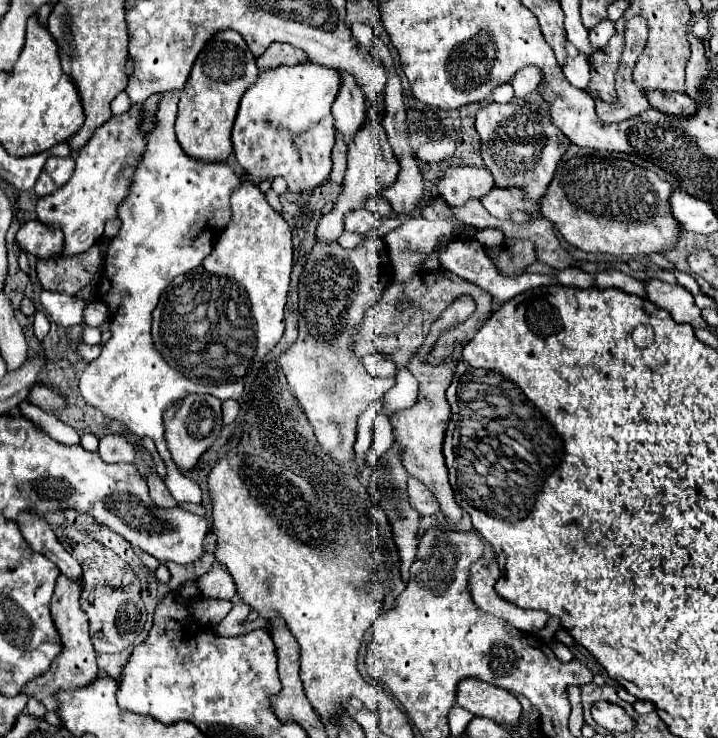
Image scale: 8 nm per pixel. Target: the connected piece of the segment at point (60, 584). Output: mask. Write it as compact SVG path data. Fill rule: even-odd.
M62 573L58 575L50 611L52 611L52 621L62 637L64 649L62 649L62 655L58 655L58 659L54 659L54 663L50 665L50 669L44 675L40 675L38 679L34 679L34 683L28 683L24 687L24 693L28 697L36 697L38 701L42 701L48 711L58 711L58 699L56 699L58 691L88 687L90 683L94 683L94 679L100 677L100 669L96 665L96 651L94 651L94 647L90 643L90 635L88 635L88 615L80 607L80 595L82 595L80 591L82 591L82 583L78 579L70 579Z

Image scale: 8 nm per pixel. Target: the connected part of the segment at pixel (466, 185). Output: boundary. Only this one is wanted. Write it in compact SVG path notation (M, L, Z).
M448 167L438 181L438 193L450 205L462 205L468 199L480 199L494 187L490 171L484 167Z

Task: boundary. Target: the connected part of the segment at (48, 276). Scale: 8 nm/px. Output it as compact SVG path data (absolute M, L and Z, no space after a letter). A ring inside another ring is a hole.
M94 245L90 247L90 251L74 255L70 259L52 257L46 261L38 261L36 271L46 291L76 295L80 289L92 283L92 277L100 271L100 265L102 265L102 253L100 247Z

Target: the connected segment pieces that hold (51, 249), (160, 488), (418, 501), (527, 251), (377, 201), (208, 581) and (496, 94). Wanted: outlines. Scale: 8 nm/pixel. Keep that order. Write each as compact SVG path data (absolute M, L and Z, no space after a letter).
M26 221L16 233L16 245L38 259L58 253L62 243L62 231L50 231L40 221Z
M156 473L148 475L148 477L146 477L146 483L148 483L148 489L150 489L150 499L152 499L152 503L154 503L156 507L172 509L172 507L176 505L176 501L172 499L170 491L168 491L166 485L164 485L164 481L162 481Z
M410 477L410 481L408 481L408 499L410 499L412 509L416 509L420 515L438 513L434 495L430 495L430 491L422 483L418 483L418 479L414 479L414 477Z
M504 239L490 251L490 259L502 275L520 275L536 261L536 247L530 239Z
M374 195L374 197L370 197L370 201L366 201L366 207L368 207L372 213L378 213L380 217L386 217L386 215L392 213L390 203L388 203L382 195Z
M218 563L206 575L196 579L196 587L200 593L214 593L214 599L232 599L236 595L236 587L230 579L230 573Z
M510 83L498 85L492 93L490 93L490 101L498 101L498 103L508 103L514 97L514 89Z

